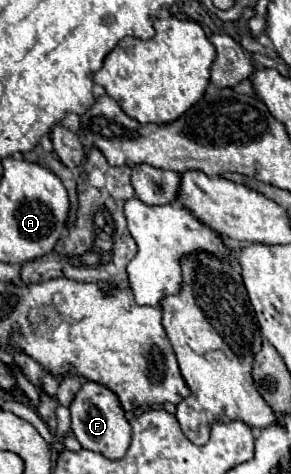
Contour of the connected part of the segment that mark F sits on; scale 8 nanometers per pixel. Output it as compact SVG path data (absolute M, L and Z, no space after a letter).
M86 380L78 390L76 398L72 400L70 412L72 412L72 432L82 444L82 448L100 452L108 458L122 458L126 454L132 440L132 428L114 392L108 392L108 388L104 388L102 384L92 384L92 380Z

